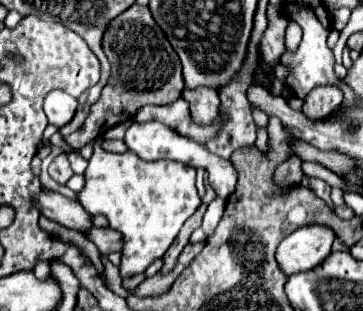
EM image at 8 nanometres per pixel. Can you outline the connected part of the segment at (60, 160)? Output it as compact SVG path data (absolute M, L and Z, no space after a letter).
M61 153L61 155L57 155L57 157L53 159L53 163L49 165L49 175L51 175L57 183L61 183L61 185L65 185L65 183L69 181L69 177L73 175L73 169L71 169L69 159L67 159L65 153Z

